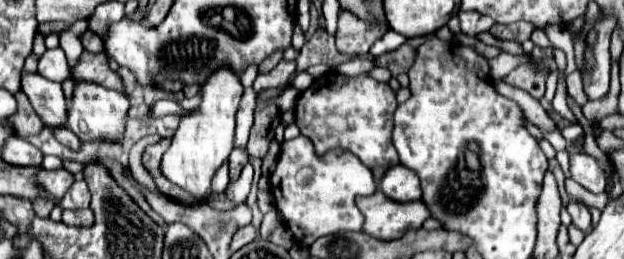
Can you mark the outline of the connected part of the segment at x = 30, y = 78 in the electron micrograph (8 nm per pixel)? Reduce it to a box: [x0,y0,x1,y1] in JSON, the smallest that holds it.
[22,75,68,127]

